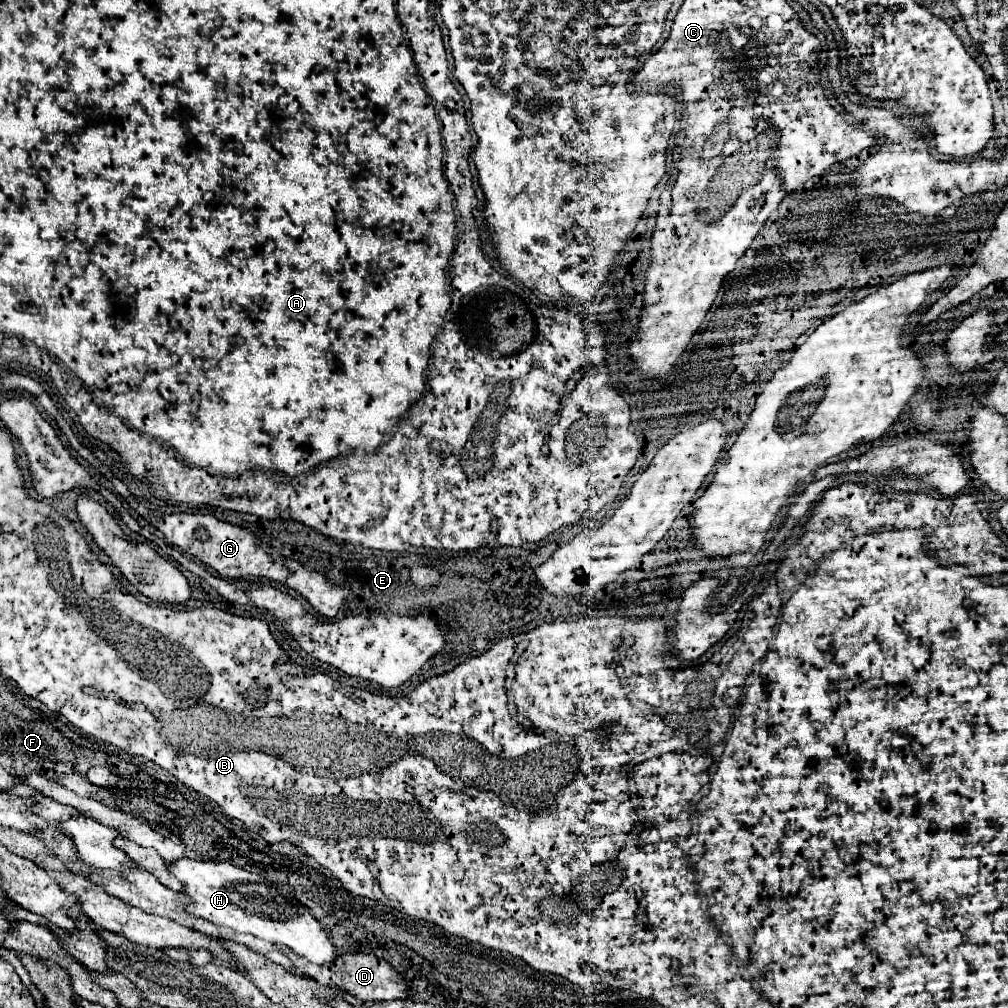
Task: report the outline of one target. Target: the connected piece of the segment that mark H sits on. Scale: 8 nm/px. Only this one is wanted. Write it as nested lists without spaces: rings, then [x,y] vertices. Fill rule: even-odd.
[[[177,859],[167,867],[185,887],[185,895],[191,903],[183,903],[185,911],[195,917],[203,917],[215,925],[229,927],[233,931],[251,933],[265,941],[283,943],[297,951],[301,957],[315,965],[329,963],[337,957],[327,933],[321,929],[319,921],[293,897],[285,897],[271,883],[265,883],[261,875],[235,867],[231,863],[197,861],[197,859]]]

